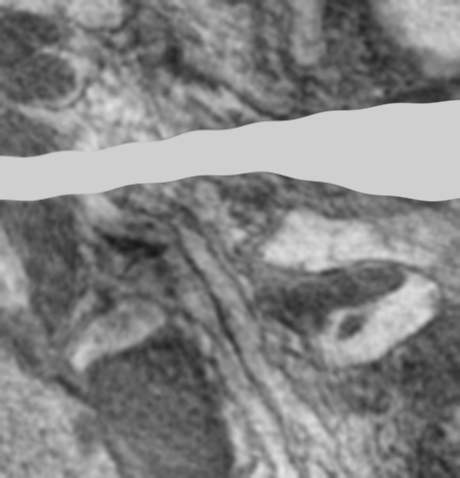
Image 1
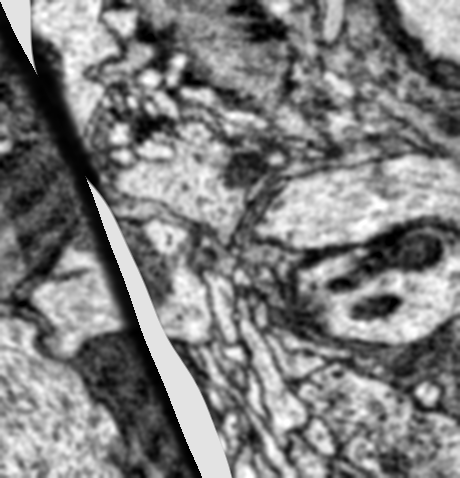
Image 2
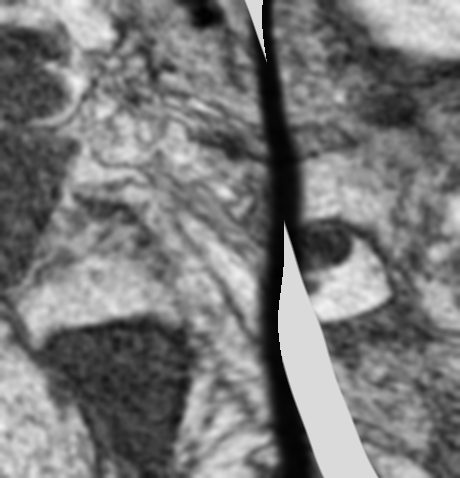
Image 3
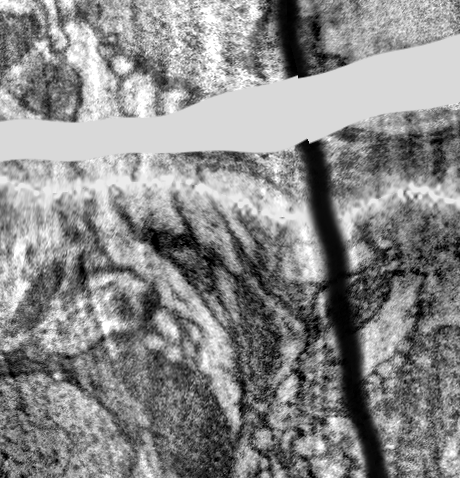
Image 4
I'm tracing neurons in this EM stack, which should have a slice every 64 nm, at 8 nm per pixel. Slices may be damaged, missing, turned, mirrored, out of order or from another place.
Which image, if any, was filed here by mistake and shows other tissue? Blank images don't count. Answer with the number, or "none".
none

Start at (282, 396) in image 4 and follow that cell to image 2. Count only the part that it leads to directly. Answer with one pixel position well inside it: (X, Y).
(260, 316)

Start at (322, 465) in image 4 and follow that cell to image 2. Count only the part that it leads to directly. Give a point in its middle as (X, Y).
(314, 471)

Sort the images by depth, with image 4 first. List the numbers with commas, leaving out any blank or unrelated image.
4, 1, 3, 2

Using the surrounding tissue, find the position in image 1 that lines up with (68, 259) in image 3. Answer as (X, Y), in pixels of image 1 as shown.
(105, 289)

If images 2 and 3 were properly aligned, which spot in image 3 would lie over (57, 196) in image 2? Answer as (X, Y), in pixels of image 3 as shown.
(23, 182)

